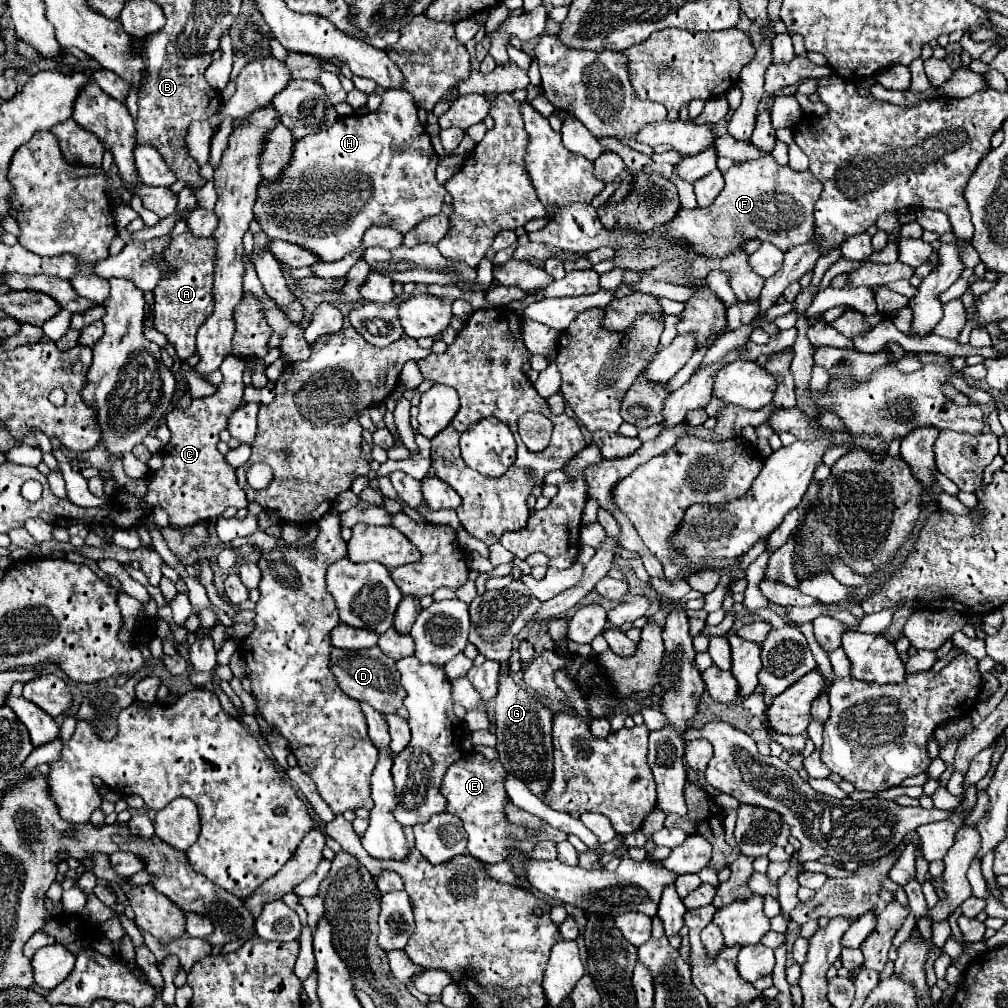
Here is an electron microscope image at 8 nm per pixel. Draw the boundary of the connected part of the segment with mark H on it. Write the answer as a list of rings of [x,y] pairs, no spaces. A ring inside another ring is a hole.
[[[385,90],[383,102],[375,112],[339,118],[329,130],[297,140],[285,174],[273,182],[273,186],[257,192],[257,202],[253,208],[255,220],[271,240],[285,240],[305,246],[323,262],[335,262],[361,246],[361,238],[369,226],[391,226],[405,234],[423,218],[437,216],[447,194],[447,190],[435,180],[437,162],[439,156],[417,118],[413,96],[405,90]]]

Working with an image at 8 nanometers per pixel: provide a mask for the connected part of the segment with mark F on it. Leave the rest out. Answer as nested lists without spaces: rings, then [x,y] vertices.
[[[767,156],[761,160],[751,160],[745,164],[731,166],[723,174],[723,178],[727,182],[725,182],[725,188],[721,190],[721,194],[715,198],[715,202],[707,208],[695,208],[695,210],[681,208],[679,214],[667,224],[665,232],[659,234],[663,242],[675,242],[697,256],[725,258],[733,250],[745,246],[753,238],[757,238],[759,242],[771,242],[781,252],[787,252],[789,248],[805,244],[815,236],[813,206],[821,194],[821,182],[817,182],[817,178],[813,178],[813,174],[809,174],[809,170],[793,172],[789,166],[777,166],[775,160],[771,156]]]

